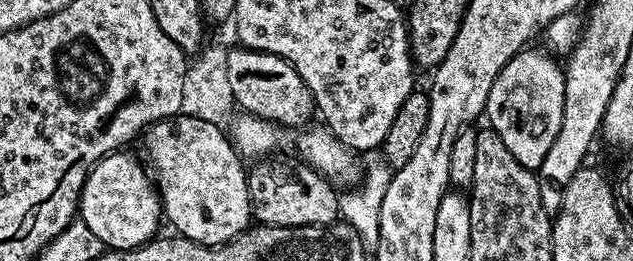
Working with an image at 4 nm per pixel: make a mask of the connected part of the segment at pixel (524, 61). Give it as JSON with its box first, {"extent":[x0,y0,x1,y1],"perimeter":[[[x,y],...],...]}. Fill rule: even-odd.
{"extent":[485,50,565,169],"perimeter":[[[531,50],[518,51],[505,69],[497,73],[497,81],[493,81],[493,89],[489,89],[485,119],[491,122],[488,123],[490,130],[505,141],[509,153],[513,153],[521,165],[538,169],[541,161],[545,161],[545,153],[549,153],[549,145],[553,145],[553,137],[557,137],[557,129],[561,129],[565,77],[564,68],[560,64],[558,67],[546,50]]]}

